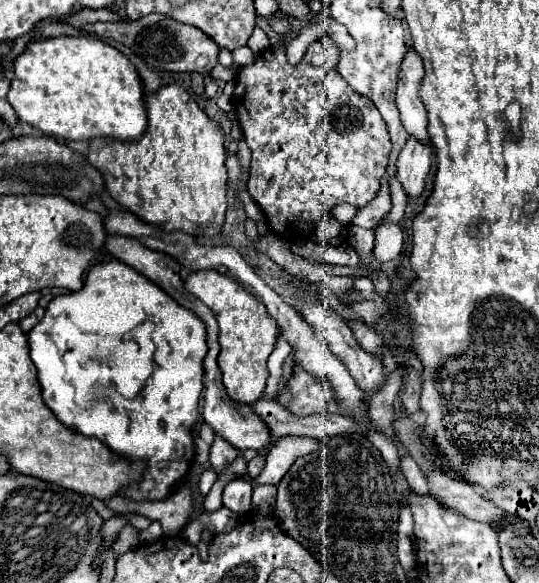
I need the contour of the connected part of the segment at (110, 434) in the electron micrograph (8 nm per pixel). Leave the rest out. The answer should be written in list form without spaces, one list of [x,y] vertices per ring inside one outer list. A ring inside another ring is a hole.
[[[111,261],[111,263],[101,263],[101,265],[95,265],[95,267],[93,267],[93,269],[91,269],[91,271],[88,271],[88,272],[87,272],[87,274],[86,274],[86,277],[85,277],[85,285],[83,285],[83,289],[81,289],[81,290],[79,290],[79,291],[76,291],[76,292],[70,292],[70,293],[65,293],[65,294],[62,294],[62,295],[58,295],[58,296],[56,296],[56,297],[55,297],[55,299],[53,299],[53,301],[51,301],[51,303],[49,303],[49,305],[47,305],[47,309],[45,309],[45,317],[43,317],[43,319],[41,319],[41,321],[39,321],[39,323],[37,323],[37,325],[35,325],[35,327],[33,327],[33,329],[31,329],[31,331],[29,331],[29,347],[31,347],[31,359],[33,359],[33,363],[35,363],[35,367],[37,367],[37,379],[39,379],[39,385],[41,385],[41,393],[43,393],[43,401],[45,401],[45,405],[47,405],[47,407],[49,407],[49,409],[51,409],[51,411],[53,411],[53,413],[55,413],[55,417],[57,417],[57,419],[59,419],[59,421],[61,421],[61,423],[63,423],[63,425],[65,425],[65,427],[73,427],[73,429],[75,429],[75,431],[77,431],[77,433],[81,433],[81,435],[87,435],[87,437],[97,437],[97,439],[99,439],[99,441],[101,441],[101,443],[105,443],[105,445],[107,445],[107,447],[111,447],[111,451],[113,451],[113,453],[115,453],[115,455],[123,455],[123,457],[125,457],[125,459],[127,459],[127,461],[139,461],[139,463],[145,463],[145,471],[143,471],[143,475],[141,475],[141,481],[137,481],[137,483],[133,483],[133,485],[127,485],[127,491],[125,491],[125,493],[123,493],[123,491],[121,491],[121,493],[119,493],[119,495],[121,495],[121,497],[125,497],[125,499],[131,499],[131,501],[161,501],[161,499],[167,499],[167,497],[169,497],[169,495],[171,495],[171,493],[173,493],[173,489],[175,489],[175,485],[177,485],[177,481],[181,481],[181,479],[183,479],[183,475],[185,475],[185,473],[187,473],[187,467],[191,467],[191,461],[193,461],[193,457],[195,457],[195,443],[193,443],[193,437],[191,437],[191,429],[193,429],[193,423],[195,423],[195,421],[197,421],[197,415],[199,415],[199,397],[201,397],[201,391],[203,391],[203,357],[205,357],[205,353],[207,353],[207,343],[205,343],[205,325],[203,325],[203,321],[201,321],[201,319],[197,319],[197,315],[193,315],[193,313],[191,313],[191,311],[187,311],[187,309],[185,309],[185,307],[179,307],[179,305],[177,305],[177,303],[175,303],[175,301],[173,301],[173,299],[171,299],[171,297],[169,297],[169,295],[167,295],[167,293],[165,293],[165,291],[161,291],[161,289],[159,289],[159,287],[157,287],[157,285],[153,285],[153,283],[151,283],[151,281],[149,281],[149,279],[147,279],[147,278],[146,278],[146,277],[143,277],[143,275],[141,275],[141,273],[137,273],[137,271],[135,271],[135,269],[133,269],[133,267],[129,267],[129,265],[125,265],[125,263],[121,263],[121,261]],[[145,319],[151,319],[151,321],[153,321],[153,323],[155,323],[155,325],[157,325],[157,329],[155,329],[155,333],[153,333],[153,323],[141,323],[141,321],[145,321]],[[105,355],[111,355],[111,359],[113,359],[113,365],[103,365],[103,363],[97,363],[97,361],[93,361],[93,357],[105,357]],[[107,387],[112,387],[112,388],[114,388],[114,389],[115,389],[115,390],[116,390],[116,393],[111,393],[111,397],[113,397],[113,401],[111,401],[111,403],[99,403],[99,402],[104,402],[104,401],[107,401],[107,400],[108,400],[108,398],[106,398],[106,397],[96,397],[96,398],[88,398],[88,395],[89,395],[89,394],[92,394],[92,393],[94,393],[94,392],[95,392],[95,391],[98,391],[98,390],[100,390],[100,389],[107,389]]]

